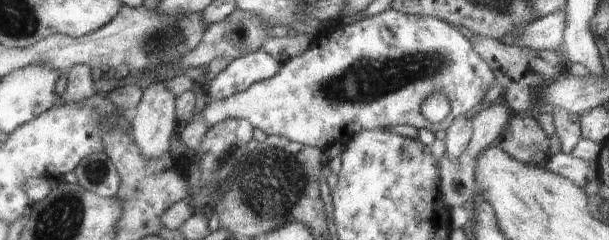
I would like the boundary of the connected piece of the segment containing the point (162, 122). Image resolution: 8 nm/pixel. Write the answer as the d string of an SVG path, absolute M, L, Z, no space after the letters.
M157 81L143 90L140 102L130 116L133 137L146 158L158 158L169 150L170 138L176 133L175 98L165 81Z

